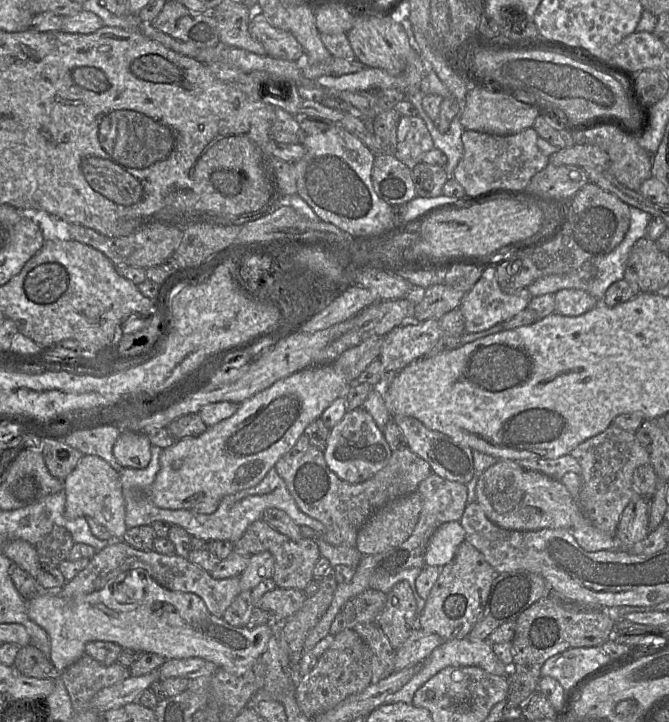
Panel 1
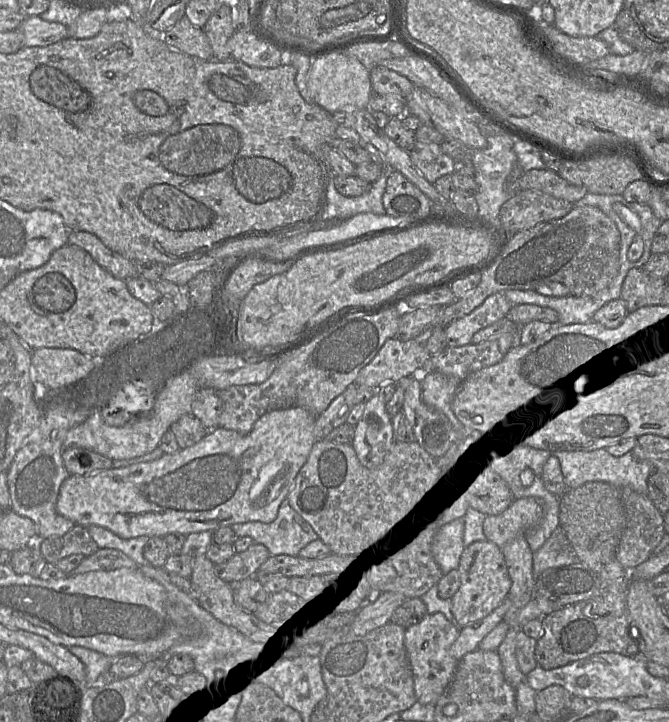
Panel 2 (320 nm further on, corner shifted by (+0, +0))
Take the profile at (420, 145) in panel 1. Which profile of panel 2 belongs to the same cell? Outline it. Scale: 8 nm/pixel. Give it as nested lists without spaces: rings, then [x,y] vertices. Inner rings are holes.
[[[416,140],[409,155],[418,171],[432,184],[441,176],[455,172],[453,159],[442,152],[439,144]]]

